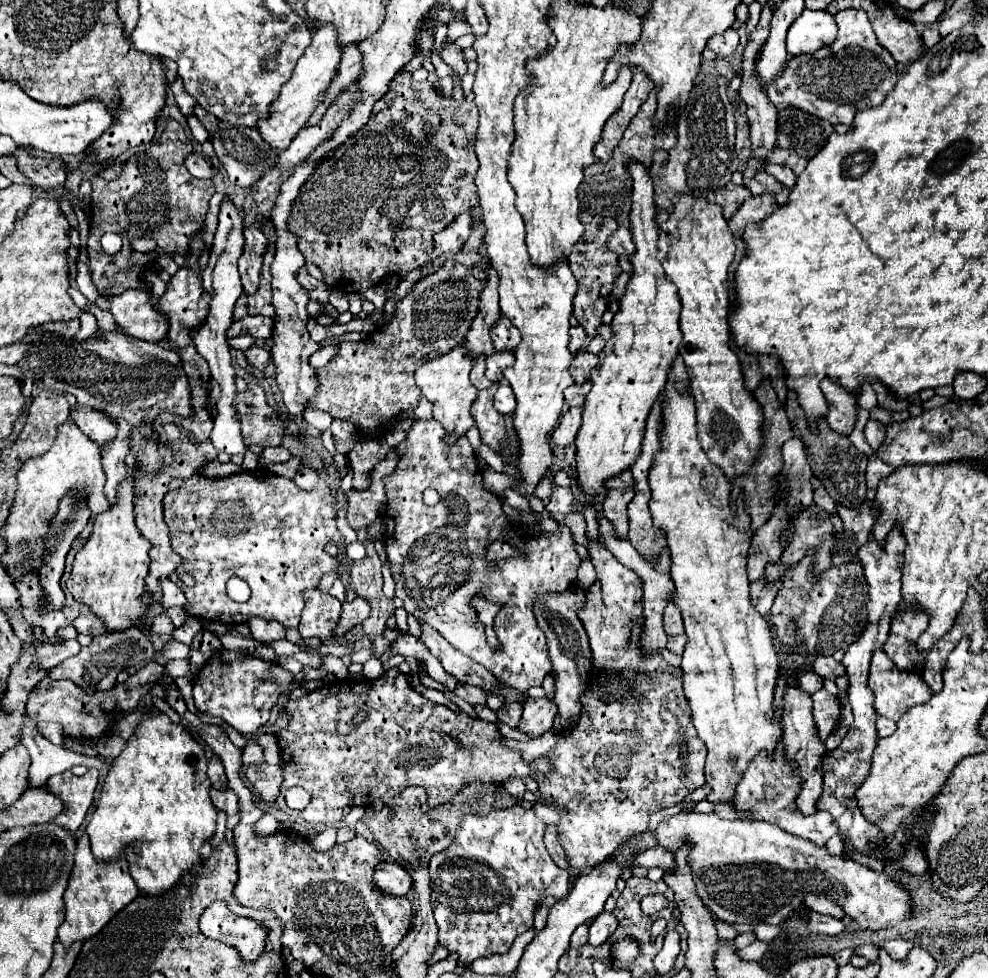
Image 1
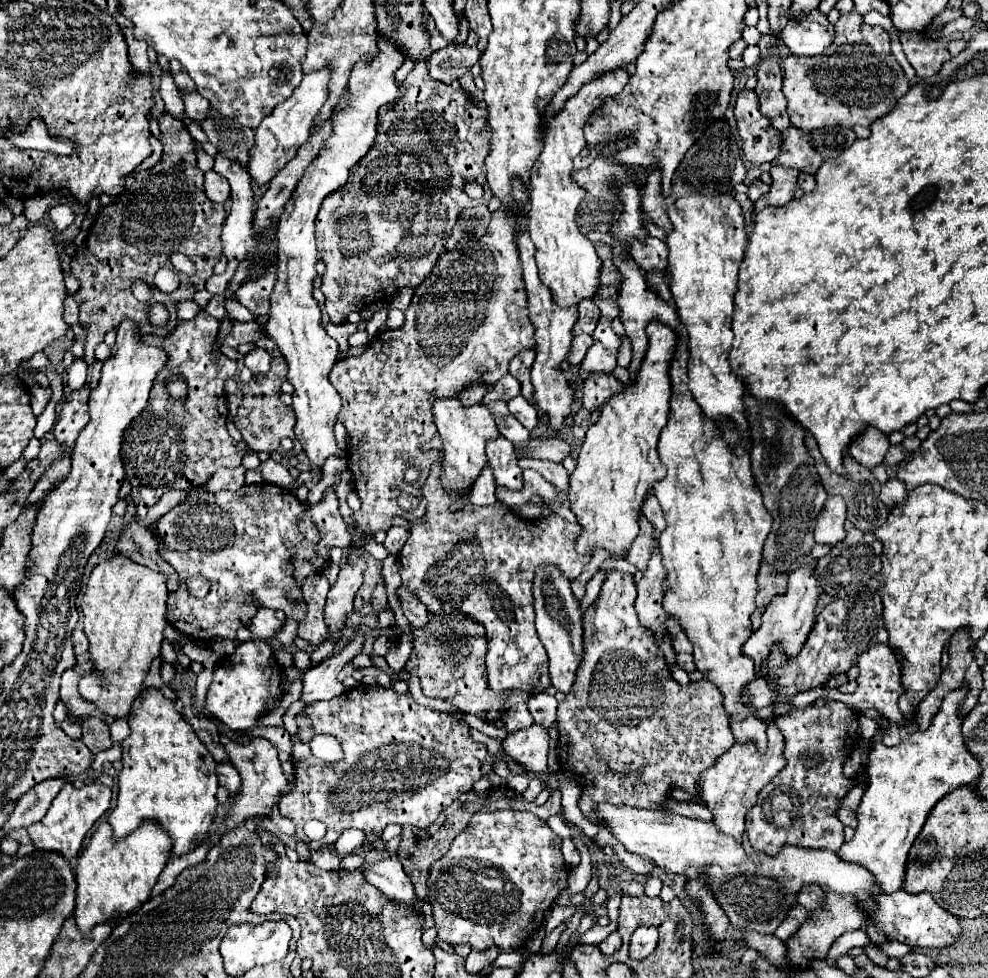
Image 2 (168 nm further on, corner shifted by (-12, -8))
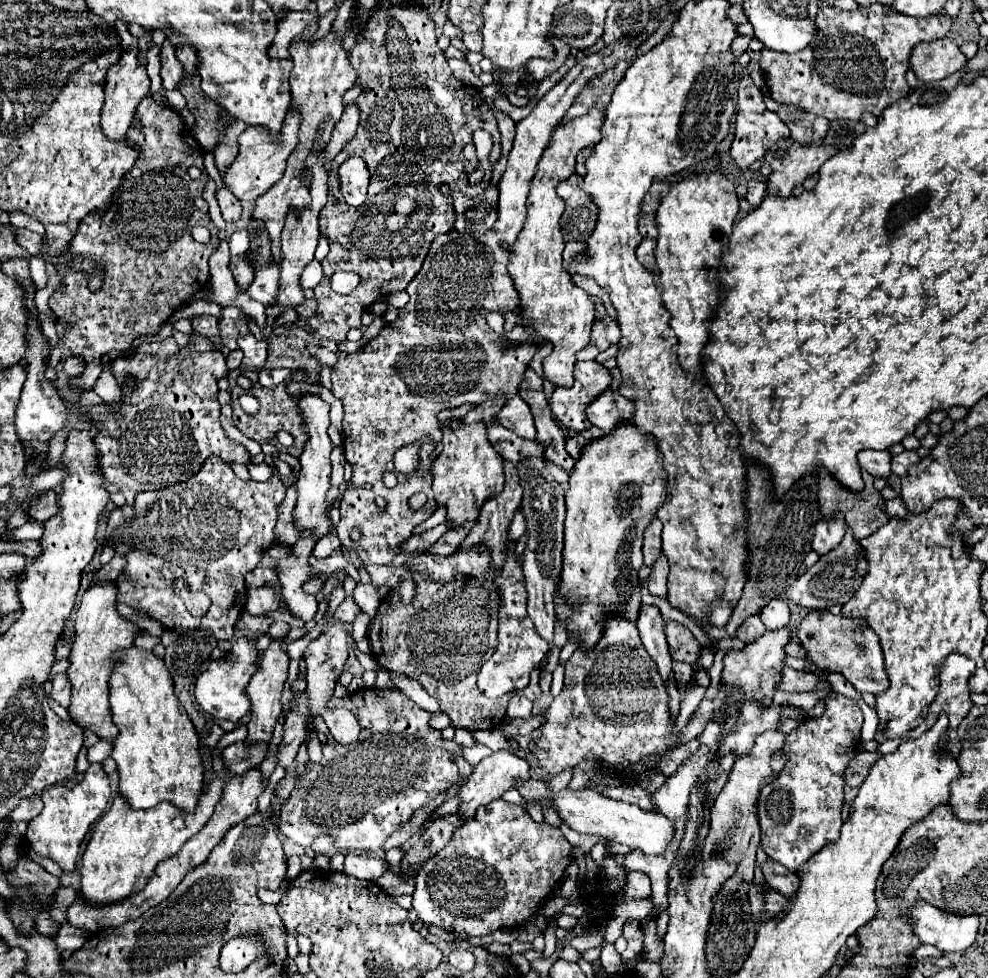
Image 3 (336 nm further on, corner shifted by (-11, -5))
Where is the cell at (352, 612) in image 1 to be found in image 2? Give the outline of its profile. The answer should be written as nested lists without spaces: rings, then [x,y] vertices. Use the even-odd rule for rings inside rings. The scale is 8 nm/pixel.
[[[356,636],[350,644],[344,646],[344,650],[328,660],[322,660],[318,666],[310,668],[302,678],[302,696],[304,708],[314,704],[316,700],[332,700],[334,696],[340,696],[344,692],[342,682],[336,678],[338,672],[344,668],[348,660],[352,660],[362,650],[362,636]]]

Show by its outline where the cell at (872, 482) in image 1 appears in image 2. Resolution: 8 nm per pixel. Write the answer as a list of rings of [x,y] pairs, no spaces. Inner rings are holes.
[[[888,480],[884,486],[882,486],[882,494],[880,494],[880,500],[888,506],[888,508],[894,508],[896,504],[904,502],[906,498],[906,490],[904,490],[904,484],[900,480]]]

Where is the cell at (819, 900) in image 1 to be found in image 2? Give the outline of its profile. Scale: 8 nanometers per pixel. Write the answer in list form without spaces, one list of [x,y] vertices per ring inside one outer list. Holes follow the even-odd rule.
[[[816,884],[802,886],[800,892],[796,894],[796,902],[802,904],[806,910],[814,910],[816,906],[820,906],[820,898],[822,898],[822,890]]]

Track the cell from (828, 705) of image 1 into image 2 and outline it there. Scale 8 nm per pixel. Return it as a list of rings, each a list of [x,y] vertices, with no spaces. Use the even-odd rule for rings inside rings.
[[[830,700],[822,708],[806,706],[806,708],[798,708],[786,718],[778,718],[778,728],[786,738],[784,756],[788,764],[786,768],[780,770],[780,774],[776,774],[776,778],[772,778],[772,782],[764,786],[764,790],[760,790],[756,806],[746,814],[746,832],[752,842],[752,848],[768,856],[778,854],[780,848],[786,844],[800,846],[800,848],[828,848],[832,852],[838,852],[840,846],[844,844],[844,824],[838,820],[836,808],[852,788],[852,780],[848,780],[842,774],[842,766],[858,740],[858,714],[846,704]]]

